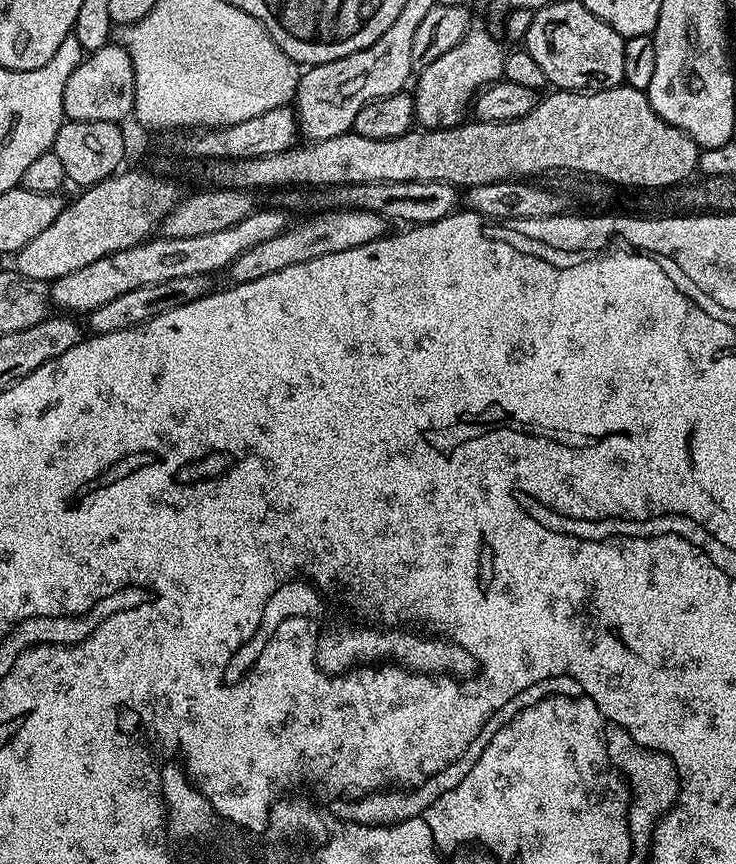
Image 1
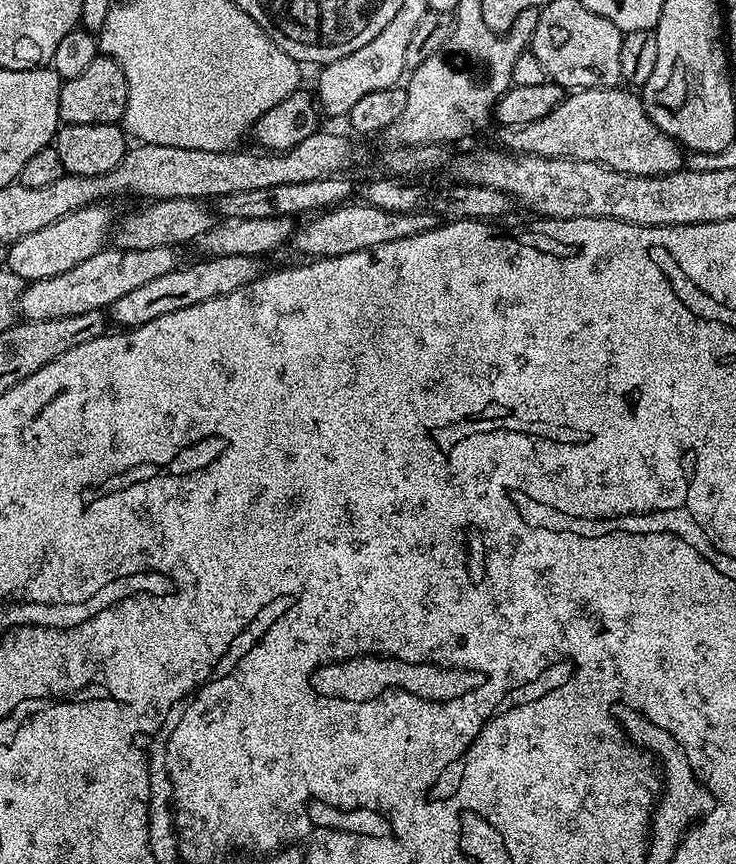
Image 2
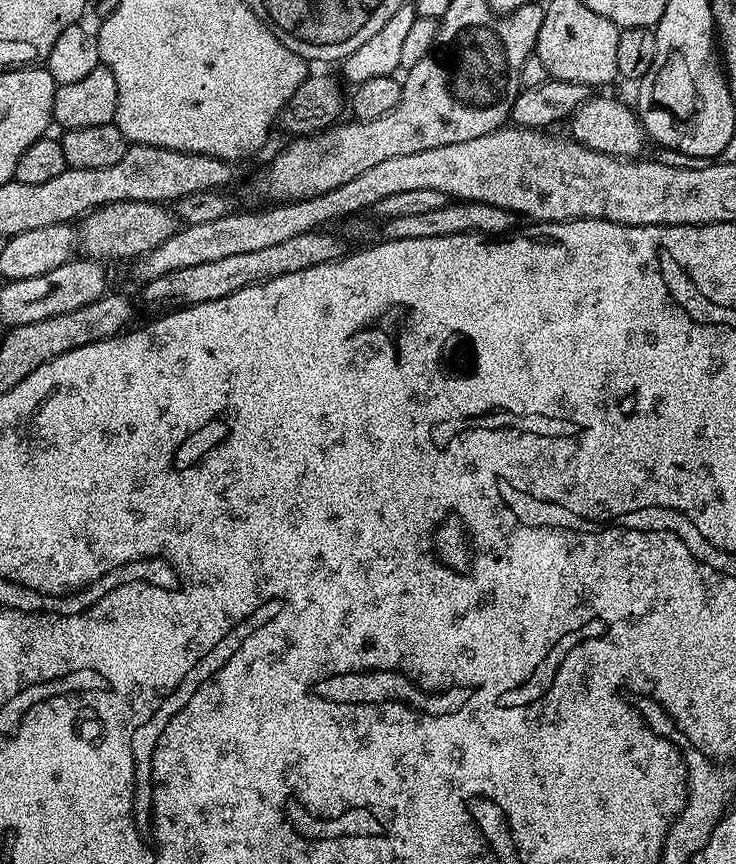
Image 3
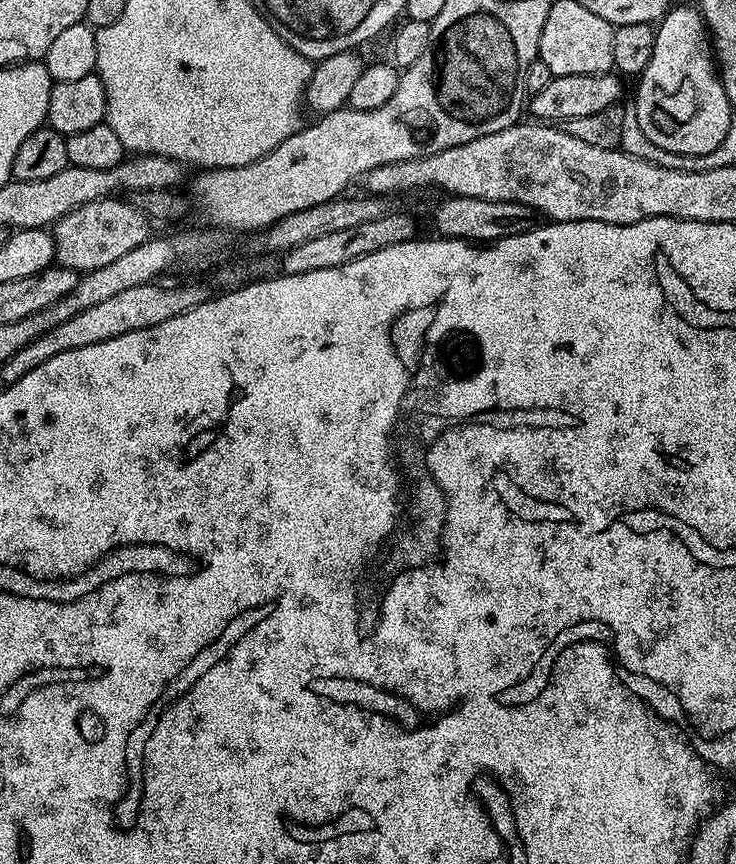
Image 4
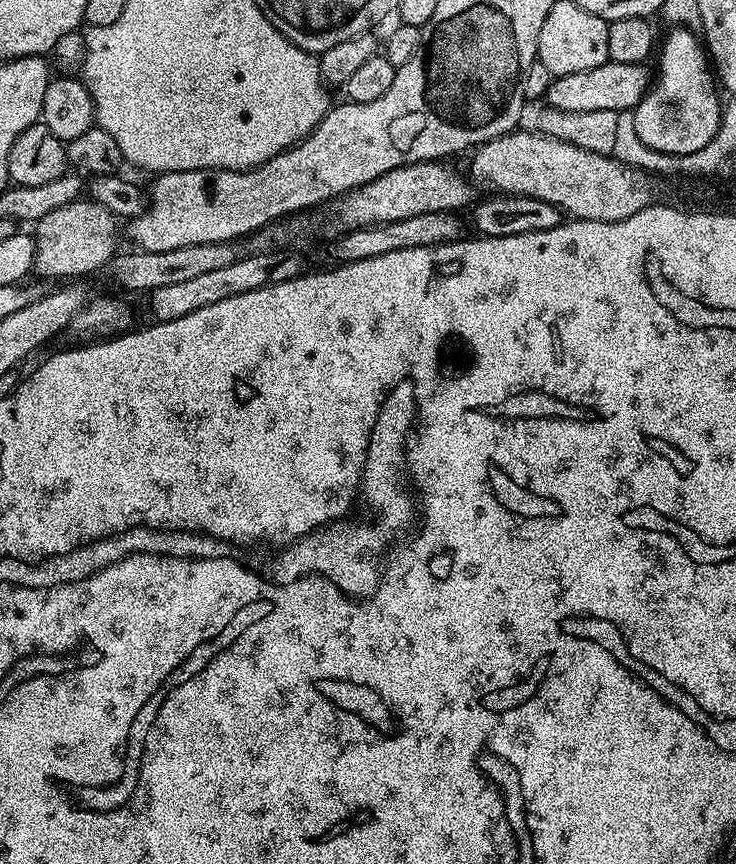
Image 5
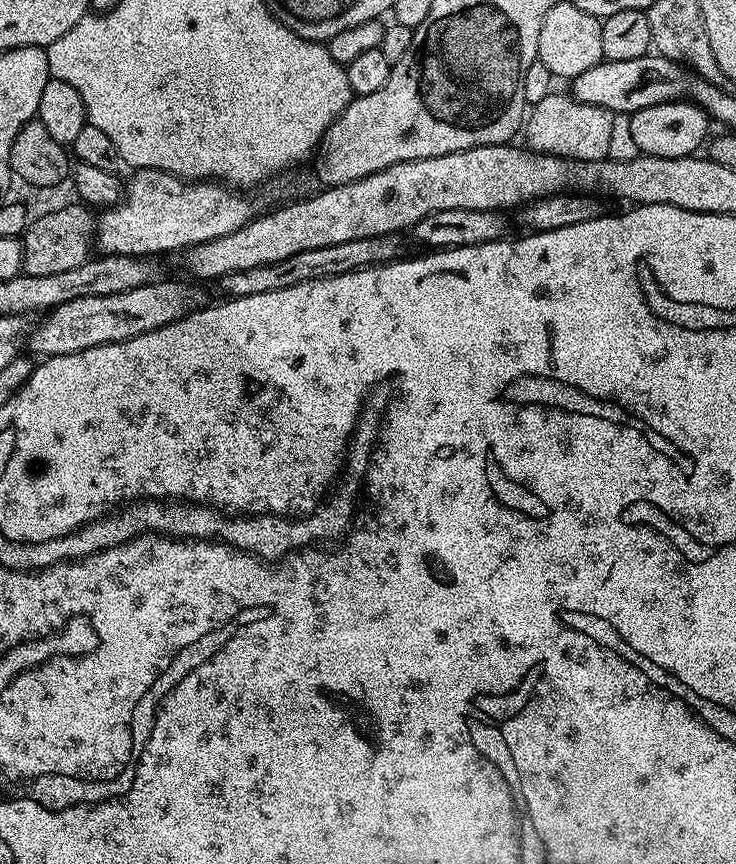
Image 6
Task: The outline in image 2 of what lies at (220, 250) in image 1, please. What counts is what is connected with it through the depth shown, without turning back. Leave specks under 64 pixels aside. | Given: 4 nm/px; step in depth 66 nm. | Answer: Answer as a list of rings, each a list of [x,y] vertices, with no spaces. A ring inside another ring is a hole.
[[[105,246],[94,258],[78,262],[78,266],[54,278],[33,280],[23,285],[20,293],[19,315],[24,320],[49,320],[50,318],[70,318],[73,314],[86,314],[89,310],[104,312],[111,309],[118,298],[130,294],[138,286],[151,282],[162,274],[178,267],[176,248],[155,248],[154,250],[134,250]]]

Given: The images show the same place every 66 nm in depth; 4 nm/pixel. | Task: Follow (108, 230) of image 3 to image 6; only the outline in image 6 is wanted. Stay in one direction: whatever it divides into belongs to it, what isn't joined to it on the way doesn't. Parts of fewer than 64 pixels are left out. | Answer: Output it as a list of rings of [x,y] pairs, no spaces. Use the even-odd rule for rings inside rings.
[[[83,203],[68,204],[65,208],[56,208],[53,212],[44,212],[29,223],[22,237],[24,249],[23,275],[41,276],[58,274],[61,270],[74,270],[82,262],[90,259],[94,252],[94,233],[97,217],[93,209]]]

